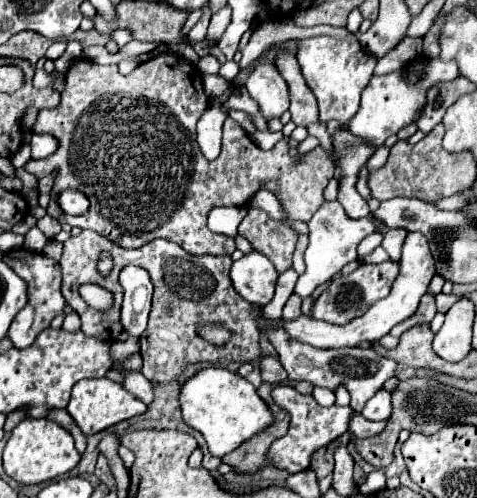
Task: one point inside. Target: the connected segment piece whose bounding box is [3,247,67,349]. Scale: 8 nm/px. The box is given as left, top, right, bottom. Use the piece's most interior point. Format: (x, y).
(43, 275)

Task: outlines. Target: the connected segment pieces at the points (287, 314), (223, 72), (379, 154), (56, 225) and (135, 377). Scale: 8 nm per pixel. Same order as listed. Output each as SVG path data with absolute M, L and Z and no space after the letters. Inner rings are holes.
M293 293L283 307L283 317L285 319L295 319L295 315L301 315L301 301L303 299L297 293Z
M233 60L226 61L220 68L219 74L227 81L233 80L240 70L239 63Z
M385 145L377 147L377 151L375 151L375 157L371 157L371 159L367 161L367 171L381 169L381 167L387 163L387 157L389 157L389 147L385 147Z
M45 215L45 217L41 217L39 221L37 221L37 227L49 237L49 239L53 239L59 231L61 231L61 223L57 221L57 219L53 219L51 215Z
M123 371L123 387L135 395L137 399L141 399L143 403L151 403L153 399L153 391L151 391L151 383L139 373L139 371Z

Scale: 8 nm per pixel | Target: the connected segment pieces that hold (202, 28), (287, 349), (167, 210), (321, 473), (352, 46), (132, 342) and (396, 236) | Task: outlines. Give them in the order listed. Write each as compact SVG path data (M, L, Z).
M205 9L205 11L203 11L203 17L201 17L201 19L199 19L199 23L189 31L187 37L189 37L191 41L201 41L201 39L205 39L209 19L211 19L211 13L209 13L209 9Z
M267 331L269 341L279 353L279 361L289 373L289 379L293 381L309 381L319 387L327 387L335 391L337 385L345 385L351 393L351 409L361 411L361 407L383 387L383 383L395 375L397 365L391 359L379 357L373 349L361 349L361 347L343 347L343 349L317 349L311 345L303 345L289 335L283 335L283 331Z
M161 53L161 55L157 55L157 57L147 59L147 63L141 63L141 65L139 65L133 73L129 73L129 75L121 75L119 69L117 69L117 65L97 65L95 61L89 61L89 59L77 59L77 61L69 67L69 71L67 71L67 75L65 75L65 89L63 89L63 93L61 93L61 103L59 103L55 109L39 111L37 121L35 121L35 125L33 125L33 131L35 131L35 133L51 133L51 135L55 135L55 137L59 139L59 149L57 149L55 155L47 157L47 159L43 159L43 161L35 161L35 159L27 161L23 169L29 171L29 173L33 173L37 179L47 177L47 175L51 175L51 173L57 173L57 175L55 175L55 185L53 185L53 191L51 191L51 193L61 193L61 191L73 189L73 187L79 189L79 191L83 191L83 193L89 197L89 201L91 201L91 207L89 207L89 211L87 211L85 215L79 215L79 217L65 215L65 213L59 209L59 205L53 203L53 201L49 203L47 211L51 213L51 207L55 207L55 209L57 209L55 217L57 217L59 221L69 223L71 227L91 229L91 231L95 231L95 233L111 239L111 241L117 243L119 247L141 247L141 245L149 243L149 241L161 237L161 239L175 241L177 245L181 245L181 247L183 247L187 253L191 253L191 255L231 255L231 253L235 251L235 241L233 241L231 237L227 237L227 235L219 235L219 233L213 233L213 231L209 230L207 226L209 211L211 211L213 207L241 207L241 205L247 205L249 199L253 197L253 193L257 193L259 189L269 189L271 193L275 193L275 195L281 199L281 203L285 205L285 209L287 209L287 213L289 213L291 219L299 219L299 221L311 219L311 215L319 209L319 203L323 203L323 189L327 187L329 179L331 179L333 173L335 173L335 165L333 165L331 157L327 155L327 151L319 145L319 147L315 147L313 151L305 153L303 157L291 157L291 155L289 155L287 139L281 139L273 149L263 151L263 149L259 149L259 147L251 141L250 137L239 127L238 123L228 116L223 125L222 150L219 159L213 161L213 163L209 163L209 161L201 155L201 149L199 149L199 143L197 143L197 133L195 133L195 125L197 125L197 121L201 119L201 115L203 115L207 109L209 109L209 97L207 97L205 91L203 91L201 73L199 73L199 69L197 69L195 65L187 63L181 55Z
M339 441L329 443L323 451L315 453L315 459L311 461L311 469L317 473L317 479L323 479L323 477L327 477L327 475L333 473L333 465L335 465L333 451L335 451L337 445L339 445Z
M311 37L299 41L297 61L301 65L301 73L309 89L315 93L319 101L319 121L321 123L339 121L341 125L347 125L353 119L353 115L359 111L361 91L371 81L377 59L363 51L357 37L347 37L347 39Z
M129 336L126 341L113 341L110 347L110 355L115 363L120 363L134 353L140 351L139 338Z
M387 229L387 231L383 233L383 243L381 243L381 247L389 253L391 261L399 261L405 235L407 235L407 231L403 231L403 229Z

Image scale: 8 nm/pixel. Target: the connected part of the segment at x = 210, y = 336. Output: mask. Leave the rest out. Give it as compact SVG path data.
M203 327L199 333L205 335L205 339L211 343L225 343L229 339L229 331L223 327Z

